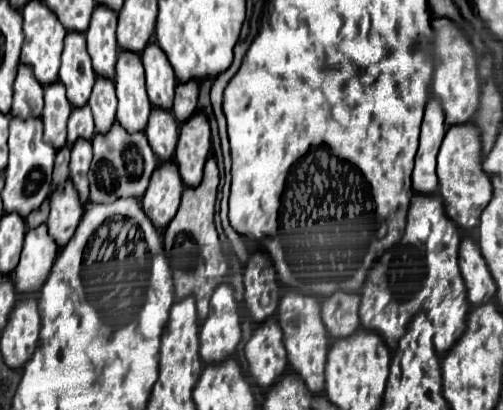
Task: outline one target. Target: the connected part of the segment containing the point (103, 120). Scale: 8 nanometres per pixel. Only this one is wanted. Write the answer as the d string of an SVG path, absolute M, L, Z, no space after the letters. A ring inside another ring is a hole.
M97 77L91 99L89 99L89 107L91 107L93 119L95 119L95 133L105 135L111 129L111 125L115 123L117 97L115 97L113 81Z

